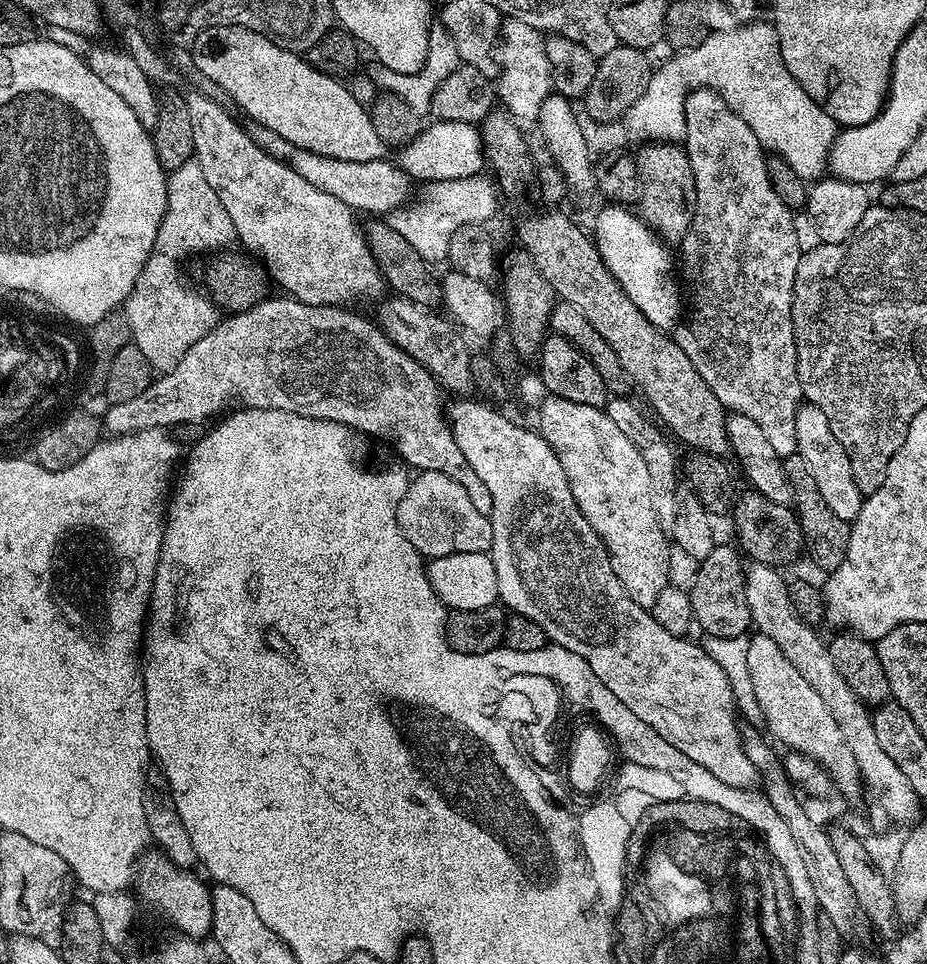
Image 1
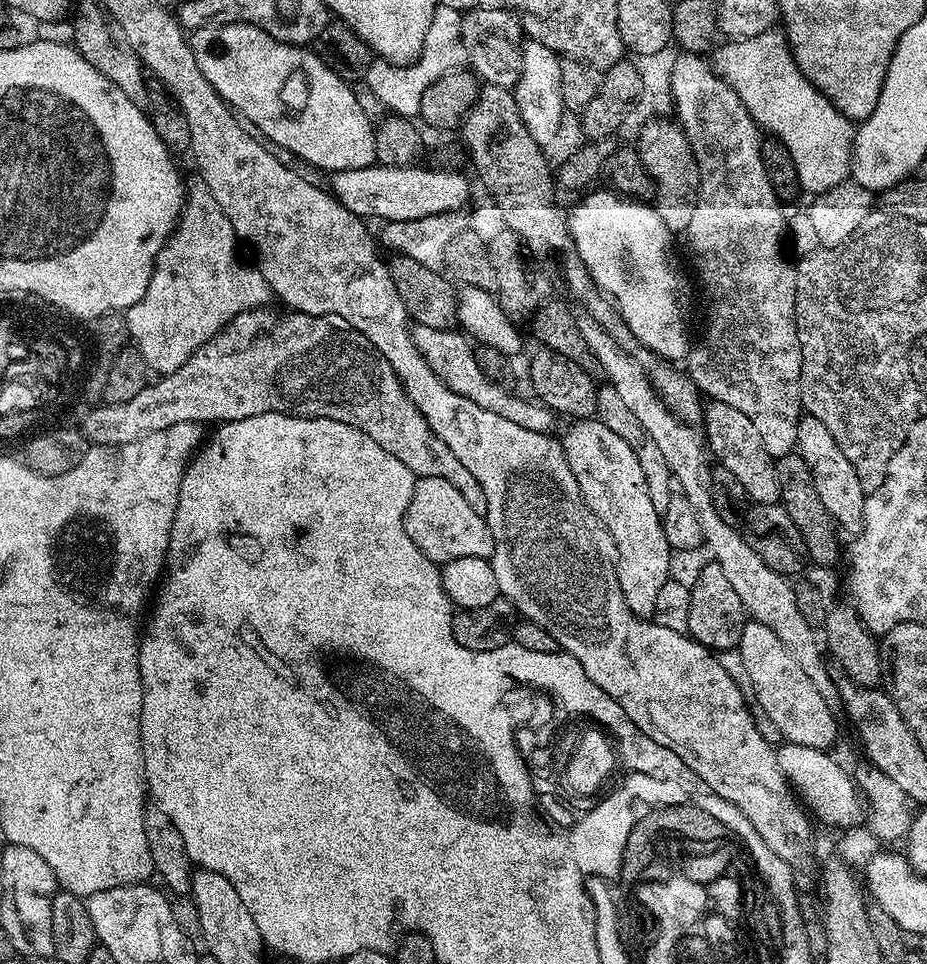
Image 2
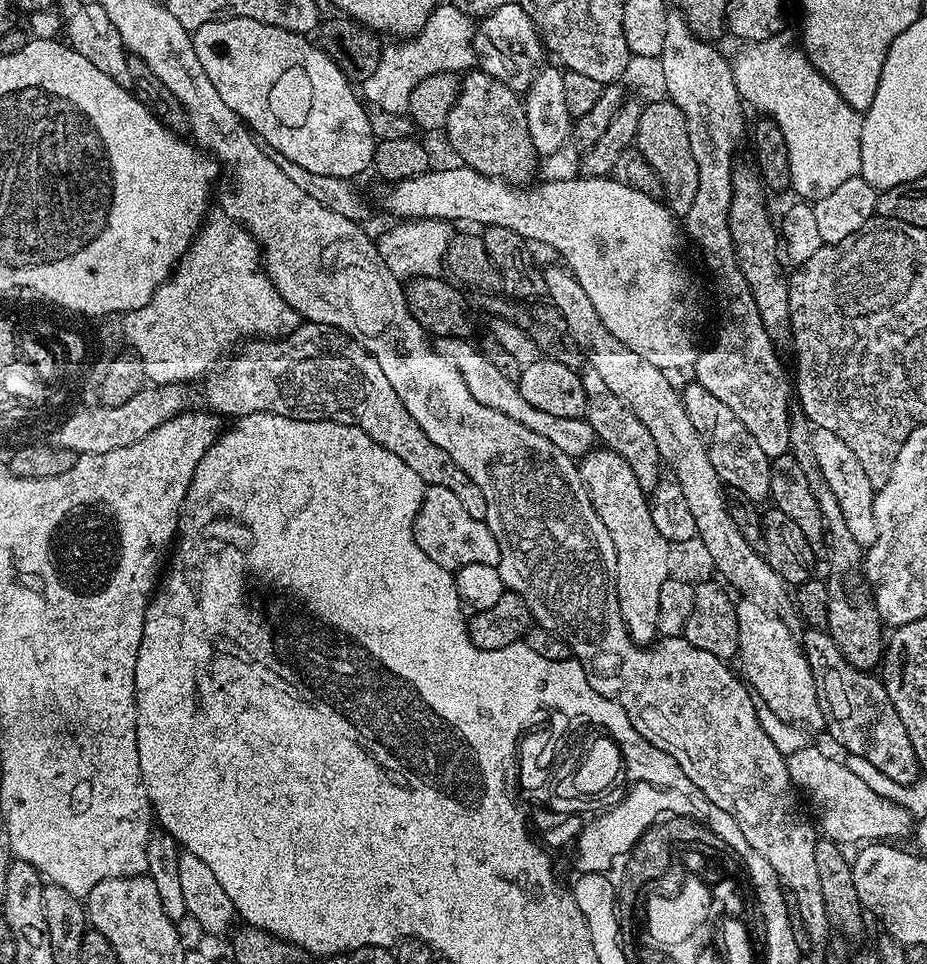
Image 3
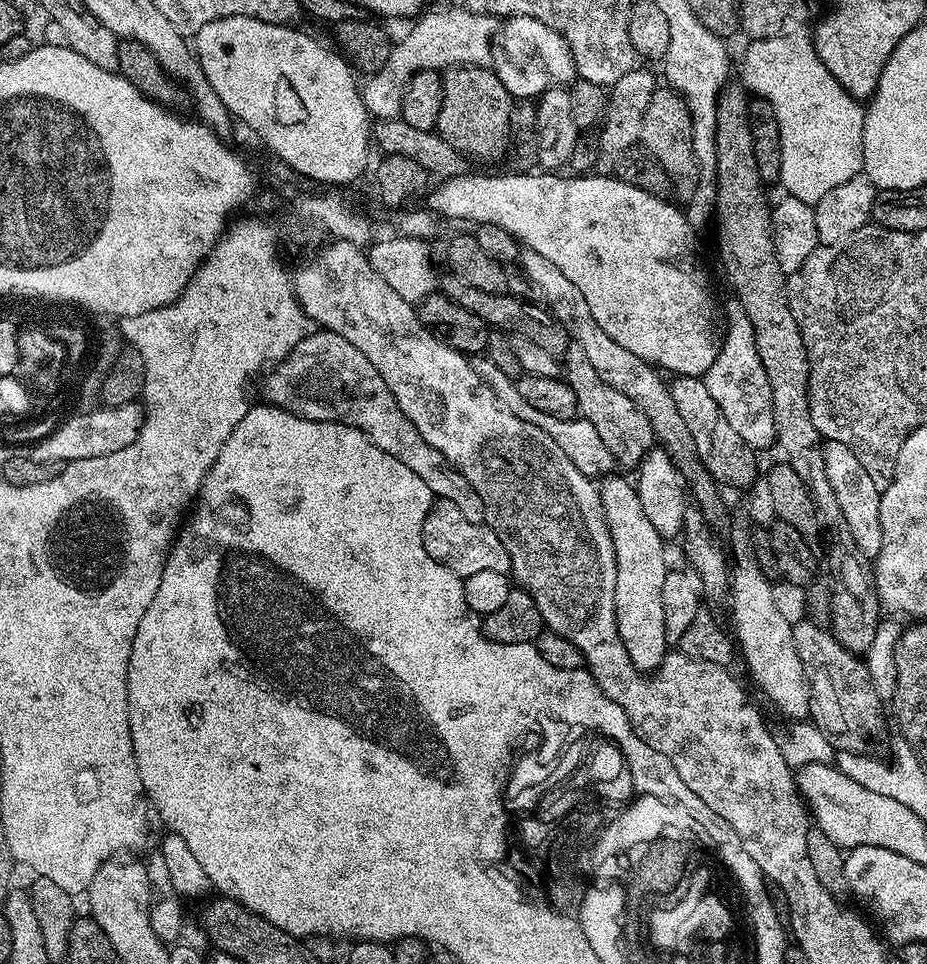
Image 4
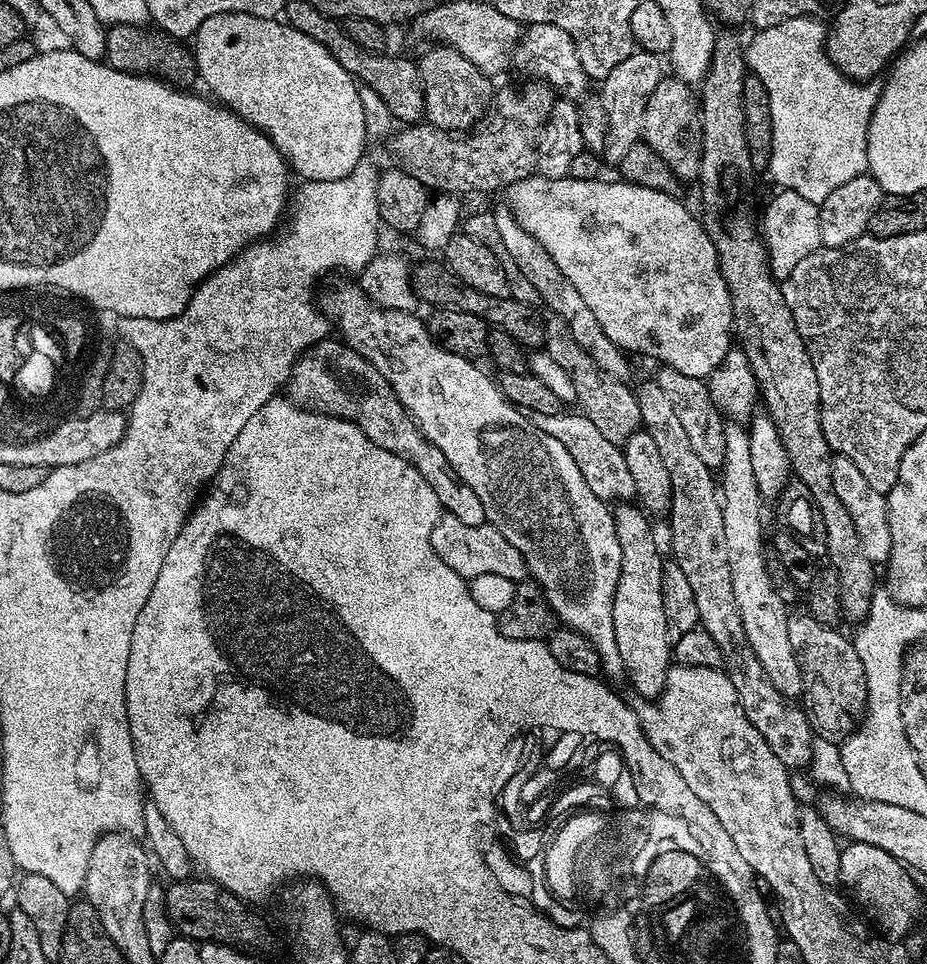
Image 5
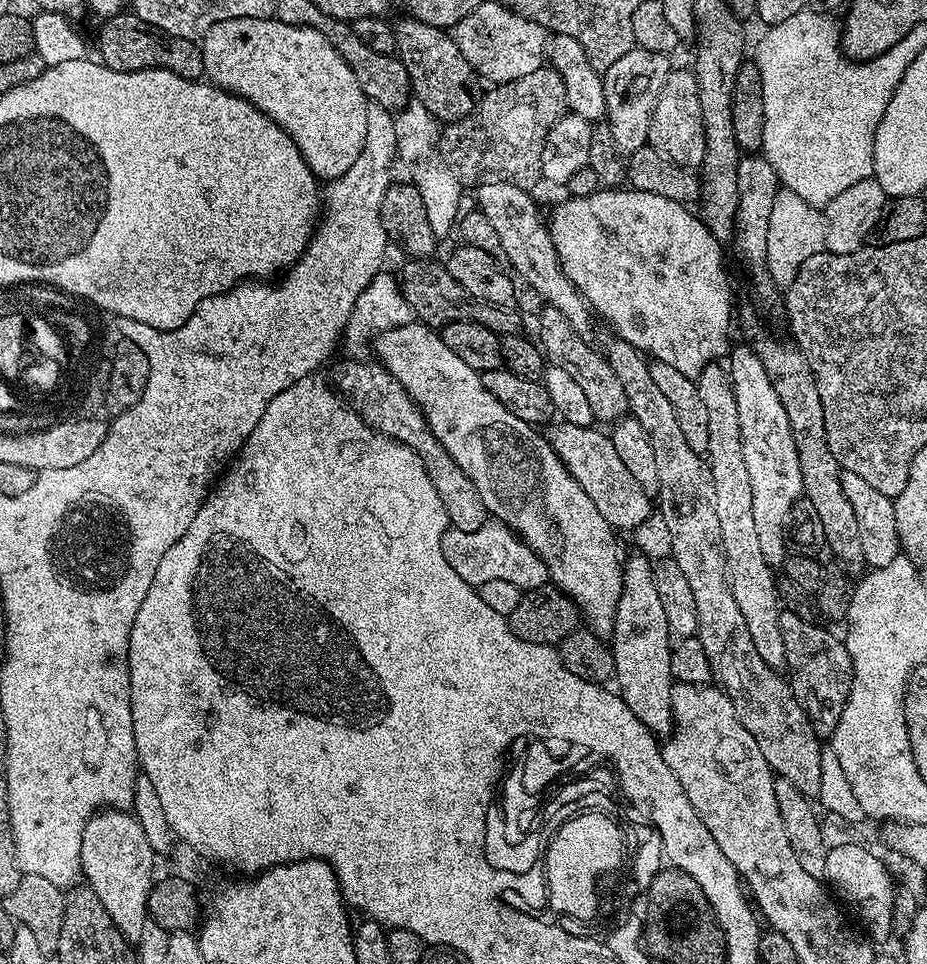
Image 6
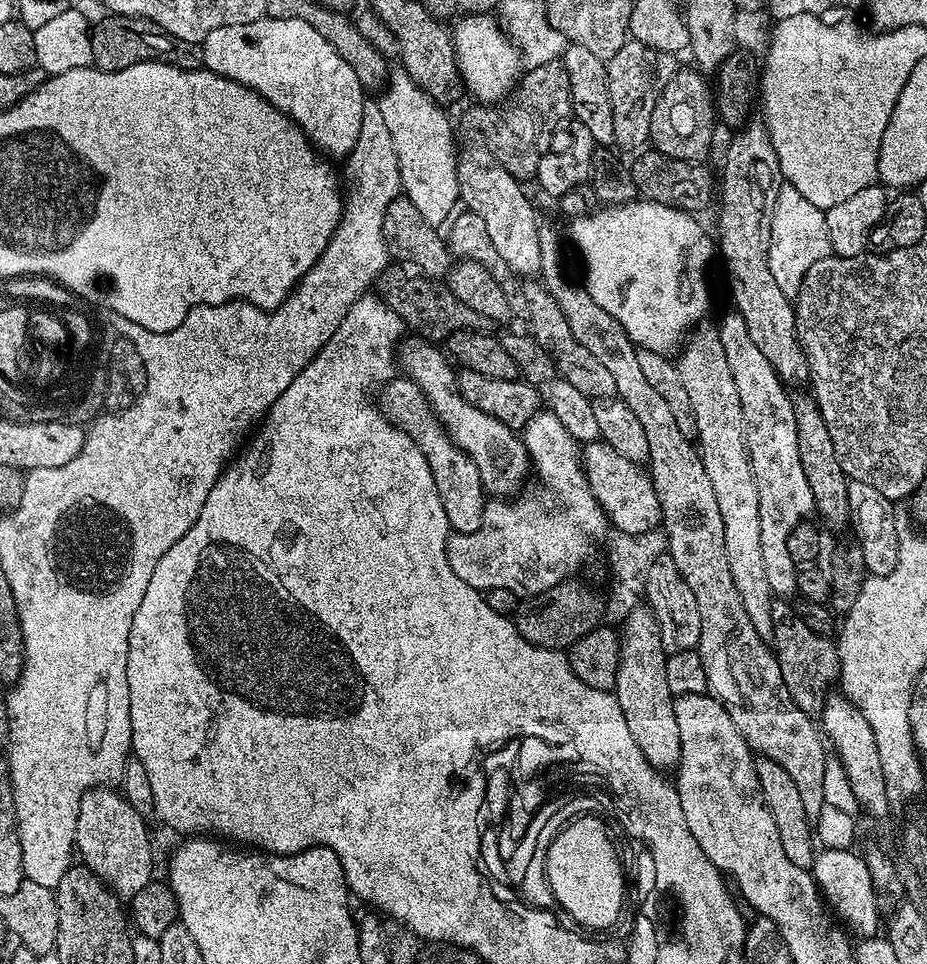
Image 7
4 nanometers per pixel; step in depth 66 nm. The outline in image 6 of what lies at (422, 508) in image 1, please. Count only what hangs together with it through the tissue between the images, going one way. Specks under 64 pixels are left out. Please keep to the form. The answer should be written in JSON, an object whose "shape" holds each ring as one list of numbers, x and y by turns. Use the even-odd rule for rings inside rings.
{"shape":[[489,522,473,532,449,526,444,531,440,545,454,574,473,586,479,586,482,582,501,581,503,584,514,582,514,586,527,590,541,587,548,580,548,569,530,550,530,546,526,546,515,532,499,522]]}

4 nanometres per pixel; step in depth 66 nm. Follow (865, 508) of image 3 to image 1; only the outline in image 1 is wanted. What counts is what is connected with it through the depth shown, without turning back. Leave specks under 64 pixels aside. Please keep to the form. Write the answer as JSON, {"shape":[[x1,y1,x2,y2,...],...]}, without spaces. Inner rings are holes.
{"shape":[[807,402,801,403,794,418,794,438,796,450,802,458,806,458,806,466,810,470,810,478,818,486,818,494,822,494,822,502,838,514,838,518,849,522,855,520,862,510,864,497,858,490,858,482,854,482,854,470,850,470,850,458,846,458,846,450,842,450,842,442,834,438,834,430,830,430,830,422,826,414,818,410,818,406]]}

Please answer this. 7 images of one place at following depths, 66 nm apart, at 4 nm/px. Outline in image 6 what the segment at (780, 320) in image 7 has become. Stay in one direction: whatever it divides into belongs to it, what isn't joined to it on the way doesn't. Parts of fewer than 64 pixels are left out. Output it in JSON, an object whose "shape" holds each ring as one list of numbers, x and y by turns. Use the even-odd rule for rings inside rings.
{"shape":[[744,154,740,157,740,165,736,171,738,182,738,210,736,211,736,231,734,245,736,252,744,259,746,267,752,271,752,280,756,283,756,296,764,304,777,303,778,285,772,281,768,273,766,258,766,238,770,231,770,210,774,210,774,198,782,187,776,176,774,166,762,154]]}

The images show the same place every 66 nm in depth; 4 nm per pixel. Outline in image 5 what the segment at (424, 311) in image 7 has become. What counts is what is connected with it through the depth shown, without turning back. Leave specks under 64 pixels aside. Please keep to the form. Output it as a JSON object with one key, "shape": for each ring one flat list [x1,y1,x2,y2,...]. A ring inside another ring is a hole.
{"shape":[[428,258,420,265,412,268,412,289,417,297,428,304,436,304,437,309,455,309,457,312,468,312,471,316,482,318,492,328,506,330,510,338,517,340,522,346,536,350,544,342,544,326,541,317,536,317,536,312,528,304,516,300,512,296,506,298,494,298,490,294,482,294,470,286,460,283,460,279,448,268,448,265,436,258]]}

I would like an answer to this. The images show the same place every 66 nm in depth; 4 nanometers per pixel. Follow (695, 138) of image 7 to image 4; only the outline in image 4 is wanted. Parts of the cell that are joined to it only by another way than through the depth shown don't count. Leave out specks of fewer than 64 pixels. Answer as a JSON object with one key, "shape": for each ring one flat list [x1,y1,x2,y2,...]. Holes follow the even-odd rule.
{"shape":[[667,86,657,87,650,98,650,106,646,106,646,114,642,118,642,134,640,144,666,170,672,183,673,193,681,196,684,202,692,199,694,190,698,190,700,167,692,145,692,119,684,97]]}

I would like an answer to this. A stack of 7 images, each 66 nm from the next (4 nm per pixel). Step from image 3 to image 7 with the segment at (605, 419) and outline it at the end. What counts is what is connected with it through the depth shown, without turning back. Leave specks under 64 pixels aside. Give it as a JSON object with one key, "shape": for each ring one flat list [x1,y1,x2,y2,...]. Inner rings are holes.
{"shape":[[529,279,525,284,528,284,524,288,524,300,528,303,528,324,532,327,529,328,530,334,550,354,550,358,554,358,557,373,566,382,570,382,570,386,582,390,582,394,586,394,593,402,613,399,616,396,616,387,610,370,606,370,606,366,602,366,602,362,598,362,598,358,594,358,594,354,590,354,590,350,586,350,586,346,582,346,582,342,574,338,574,333,570,330,570,322,566,322,566,314,562,314,562,306,558,306,556,299,551,296,539,279]]}

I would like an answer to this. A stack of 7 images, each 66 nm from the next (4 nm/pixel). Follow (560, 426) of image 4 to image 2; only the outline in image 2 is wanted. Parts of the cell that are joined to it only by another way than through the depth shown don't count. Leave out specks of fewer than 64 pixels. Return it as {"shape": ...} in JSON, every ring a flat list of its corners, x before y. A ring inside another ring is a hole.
{"shape":[[413,323,410,328,414,346,418,346,418,354,426,358,430,370,443,382,450,391,462,398,470,398,474,406,482,406,482,410,490,410,490,414,498,414,498,418,506,418,526,430,551,433,554,414,546,405,535,399,527,400,524,396,515,396,508,388,500,385,499,379,487,376,478,366,478,358,473,341,463,331,447,328,436,330,434,326]]}

